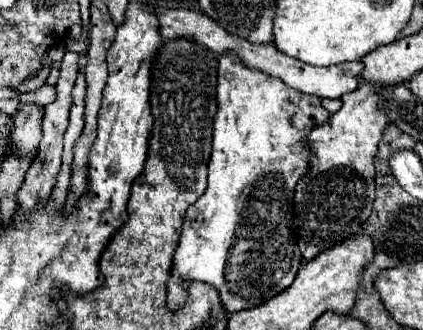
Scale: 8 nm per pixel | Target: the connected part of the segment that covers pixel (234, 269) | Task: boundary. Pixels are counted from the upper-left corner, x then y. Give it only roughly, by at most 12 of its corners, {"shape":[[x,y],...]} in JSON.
{"shape":[[218,62],[208,188],[186,210],[188,280],[230,314],[302,264],[294,188],[320,98]]}

